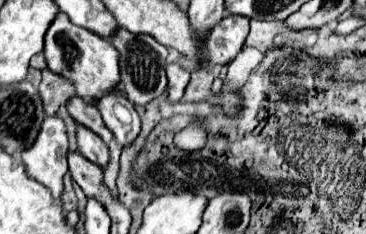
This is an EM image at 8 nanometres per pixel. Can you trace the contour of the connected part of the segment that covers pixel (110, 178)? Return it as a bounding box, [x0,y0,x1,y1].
[104,141,121,196]

